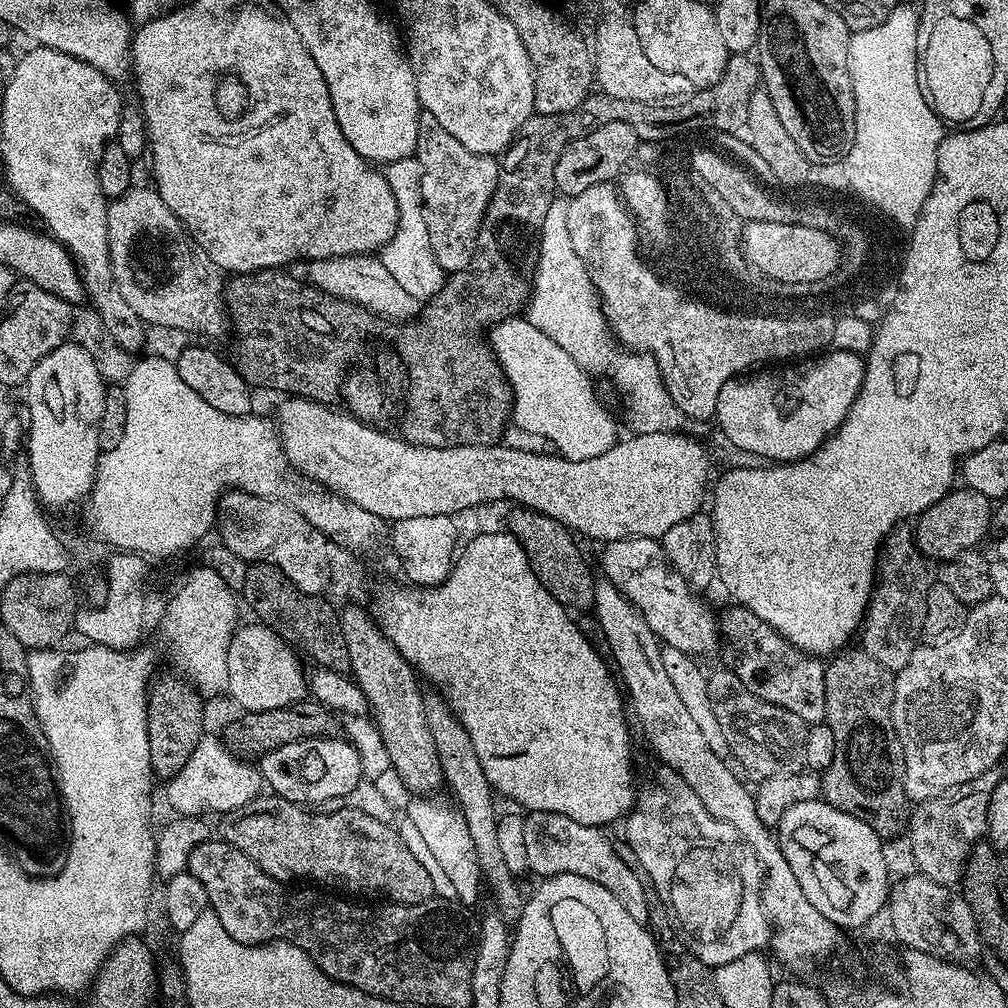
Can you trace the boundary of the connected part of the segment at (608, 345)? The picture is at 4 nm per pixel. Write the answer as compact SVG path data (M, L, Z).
M557 198L553 200L550 210L546 210L544 220L540 224L538 233L538 248L540 244L540 257L536 260L536 276L534 272L534 283L530 288L530 299L526 304L526 318L546 338L554 338L574 362L589 374L595 372L612 372L612 380L616 383L618 391L624 395L624 404L628 407L628 420L632 423L631 431L639 434L641 432L680 432L680 423L686 420L675 400L668 392L668 387L664 385L664 380L660 377L660 367L656 365L651 355L641 354L639 351L632 350L629 356L620 356L616 349L616 344L612 341L613 333L610 331L610 321L602 307L602 301L596 291L596 285L592 282L592 274L588 267L574 254L574 246L570 243L570 230L566 230L566 210L568 200Z

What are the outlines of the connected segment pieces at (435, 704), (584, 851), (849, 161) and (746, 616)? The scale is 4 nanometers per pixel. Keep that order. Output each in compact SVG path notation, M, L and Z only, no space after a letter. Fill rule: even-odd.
M439 695L436 696L423 697L424 713L430 726L430 734L434 734L434 746L438 746L438 758L444 771L444 781L447 787L452 787L457 800L455 803L464 815L464 821L470 830L470 838L474 838L474 850L480 859L480 875L486 881L487 887L489 884L496 891L495 911L508 922L515 922L520 919L526 896L525 893L520 893L520 888L516 885L517 873L512 872L510 866L506 866L502 855L502 842L498 838L498 811L496 812L496 804L492 801L494 789L478 762L478 754L474 754L474 746L466 730L460 725L460 721L456 719L447 703Z
M528 812L524 816L524 829L526 830L526 860L528 862L528 872L534 874L537 872L537 877L547 878L557 876L558 874L578 874L582 878L590 878L590 882L598 882L598 886L606 886L606 890L610 890L610 894L614 894L614 898L618 898L618 902L622 902L622 906L626 906L626 910L634 917L638 923L648 924L648 903L646 902L646 890L642 890L642 882L638 882L638 874L636 868L631 863L627 864L622 857L616 853L616 848L603 836L603 831L600 828L591 828L582 822L574 822L574 818L566 818L562 814L554 814L553 812Z
M901 6L894 9L885 20L878 22L878 26L852 32L848 37L848 69L856 99L856 133L843 161L845 164L842 176L853 184L854 190L867 194L868 200L886 203L908 217L916 213L920 200L926 202L934 186L938 150L946 135L944 121L924 100L920 76L916 73L919 21L915 7Z
M731 606L718 616L720 644L724 656L728 659L727 667L758 698L770 702L774 706L782 706L790 710L790 714L798 714L805 724L823 724L826 720L826 682L823 659L811 656L794 645L782 634L774 630L758 614L739 606Z

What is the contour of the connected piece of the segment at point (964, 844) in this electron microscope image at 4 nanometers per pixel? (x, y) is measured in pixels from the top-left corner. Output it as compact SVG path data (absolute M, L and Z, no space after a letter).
M994 767L967 785L966 790L935 796L915 805L906 825L906 837L912 847L912 860L920 867L919 875L949 886L963 881L972 849L985 839L988 831L988 803L1002 778L1000 771Z

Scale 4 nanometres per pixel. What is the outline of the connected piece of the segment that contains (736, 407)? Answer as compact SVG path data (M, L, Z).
M828 350L812 362L805 372L788 366L781 376L772 377L764 372L768 370L760 370L726 381L722 390L718 390L714 417L725 438L752 456L765 456L768 462L804 460L823 446L839 430L850 406L854 406L854 398L858 398L864 381L866 360L858 352Z

